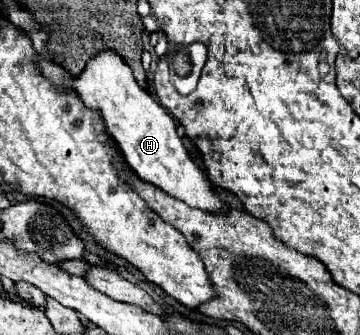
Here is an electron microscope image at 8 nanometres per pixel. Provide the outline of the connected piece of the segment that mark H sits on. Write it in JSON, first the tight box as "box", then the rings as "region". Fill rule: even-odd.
{"box":[74,50,224,212],"region":[[[116,50],[94,52],[82,74],[76,77],[74,87],[84,104],[102,114],[106,130],[120,146],[124,160],[144,182],[162,188],[166,194],[186,202],[188,206],[210,212],[224,210],[224,202],[212,192],[210,180],[192,162],[176,134],[176,120],[148,90],[138,86],[130,66],[126,66],[124,58]]]}

